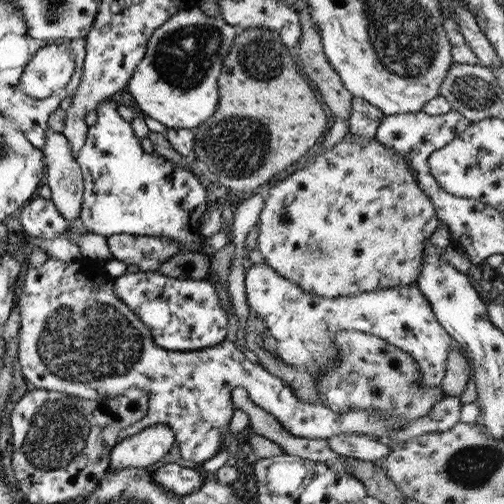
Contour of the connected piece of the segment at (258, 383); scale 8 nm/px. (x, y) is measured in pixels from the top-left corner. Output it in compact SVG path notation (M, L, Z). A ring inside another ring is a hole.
M77 257L61 262L48 259L33 267L28 265L17 292L16 304L19 308L19 330L17 333L17 354L15 360L23 378L35 389L61 391L77 395L83 399L113 396L129 388L135 388L147 396L145 416L131 425L131 430L119 432L116 442L121 441L148 426L165 424L173 430L173 438L184 461L198 465L205 463L223 448L223 436L229 428L229 420L234 411L231 402L231 389L239 385L247 391L247 396L263 410L273 415L281 427L289 434L301 438L323 439L341 433L359 433L371 438L391 437L391 443L413 439L423 433L439 433L449 430L459 422L461 402L458 396L445 395L435 402L435 406L417 420L391 421L389 414L379 410L351 410L337 414L319 403L299 401L293 389L283 381L268 373L261 365L251 363L226 338L221 342L192 351L166 351L152 340L149 327L131 312L127 305L113 293L114 278L109 276L103 264L86 257Z

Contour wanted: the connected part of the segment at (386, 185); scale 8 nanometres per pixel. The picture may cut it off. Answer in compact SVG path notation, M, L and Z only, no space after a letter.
M347 132L333 147L329 147L327 151L324 150L322 154L319 153L311 160L309 159L309 162L304 161L299 169L275 182L273 187L265 187L265 199L263 199L263 206L256 224L257 250L263 256L266 266L269 266L281 277L299 285L306 293L321 296L321 298L331 298L414 284L424 262L425 240L430 238L431 233L439 224L439 220L429 197L419 189L419 185L415 181L415 173L409 171L407 161L403 157L397 157L391 149L387 149L385 145L375 141L374 136L365 139L365 137L351 135Z

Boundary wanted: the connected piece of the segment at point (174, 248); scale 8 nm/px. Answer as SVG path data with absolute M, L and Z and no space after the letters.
M113 234L106 240L113 263L125 264L138 271L156 272L161 263L181 251L177 242L161 236Z

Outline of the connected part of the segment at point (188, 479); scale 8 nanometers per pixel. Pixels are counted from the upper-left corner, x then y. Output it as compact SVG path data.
M171 463L165 467L157 468L152 473L156 486L161 486L166 493L181 497L192 494L195 490L200 490L208 477L210 476L201 472L198 467L182 468Z

